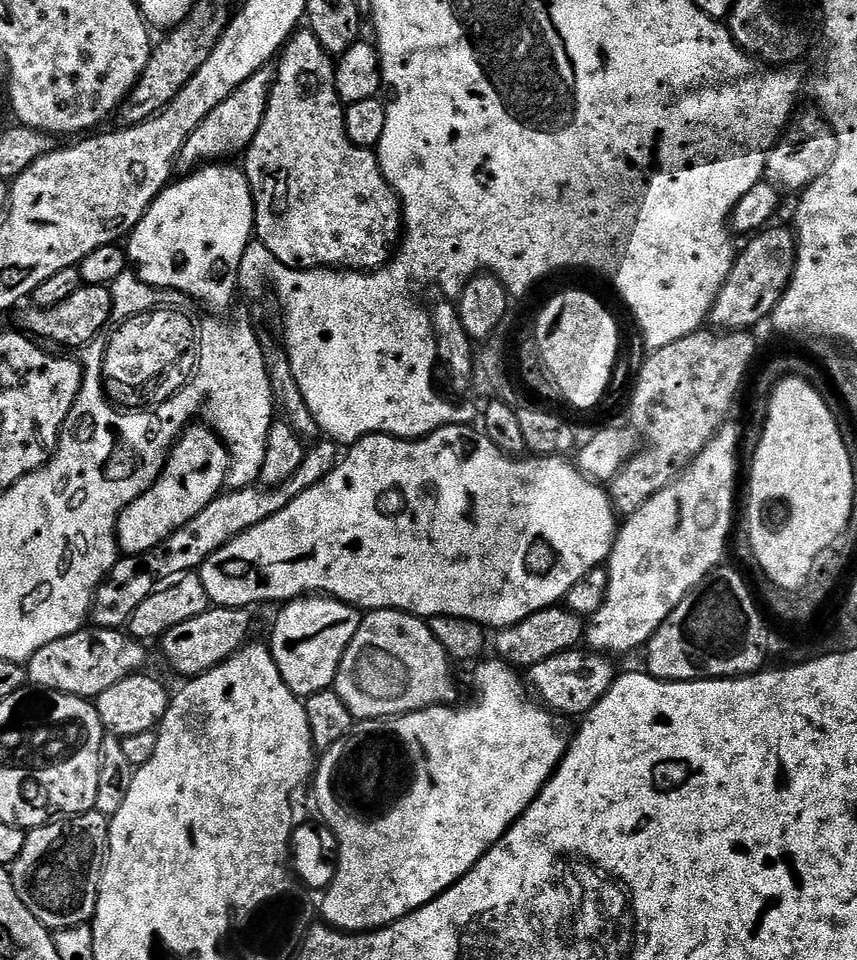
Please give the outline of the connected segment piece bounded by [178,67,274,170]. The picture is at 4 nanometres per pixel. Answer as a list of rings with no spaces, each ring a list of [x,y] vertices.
[[[263,68],[258,74],[246,78],[246,82],[242,82],[242,86],[234,90],[234,94],[226,98],[226,102],[214,106],[214,110],[210,110],[210,114],[198,126],[198,130],[194,130],[190,138],[186,138],[178,157],[179,167],[188,168],[184,170],[195,170],[209,162],[223,161],[220,160],[223,156],[232,156],[235,152],[243,153],[252,143],[254,134],[258,134],[258,126],[262,126],[273,79],[273,69]]]

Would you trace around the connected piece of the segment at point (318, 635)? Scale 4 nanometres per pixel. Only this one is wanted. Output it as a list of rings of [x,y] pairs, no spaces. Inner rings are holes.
[[[309,594],[298,600],[289,600],[281,608],[284,609],[272,624],[270,647],[286,686],[290,686],[292,693],[301,698],[332,688],[344,652],[360,625],[361,613],[351,604],[323,594]]]

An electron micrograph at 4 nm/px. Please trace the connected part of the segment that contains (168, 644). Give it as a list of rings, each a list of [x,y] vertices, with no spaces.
[[[212,606],[207,612],[198,614],[198,618],[190,618],[190,622],[182,622],[182,626],[174,626],[174,630],[170,630],[162,637],[165,662],[178,675],[184,676],[183,678],[201,676],[204,672],[217,668],[249,643],[252,614],[247,608]]]

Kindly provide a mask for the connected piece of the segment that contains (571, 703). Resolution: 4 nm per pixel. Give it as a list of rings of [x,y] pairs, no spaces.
[[[580,651],[554,654],[554,658],[546,658],[546,662],[538,662],[538,666],[527,669],[526,680],[531,691],[532,688],[536,691],[535,699],[553,713],[561,712],[564,716],[577,718],[587,716],[588,711],[607,694],[617,678],[618,669],[608,661],[611,659],[607,655]]]

